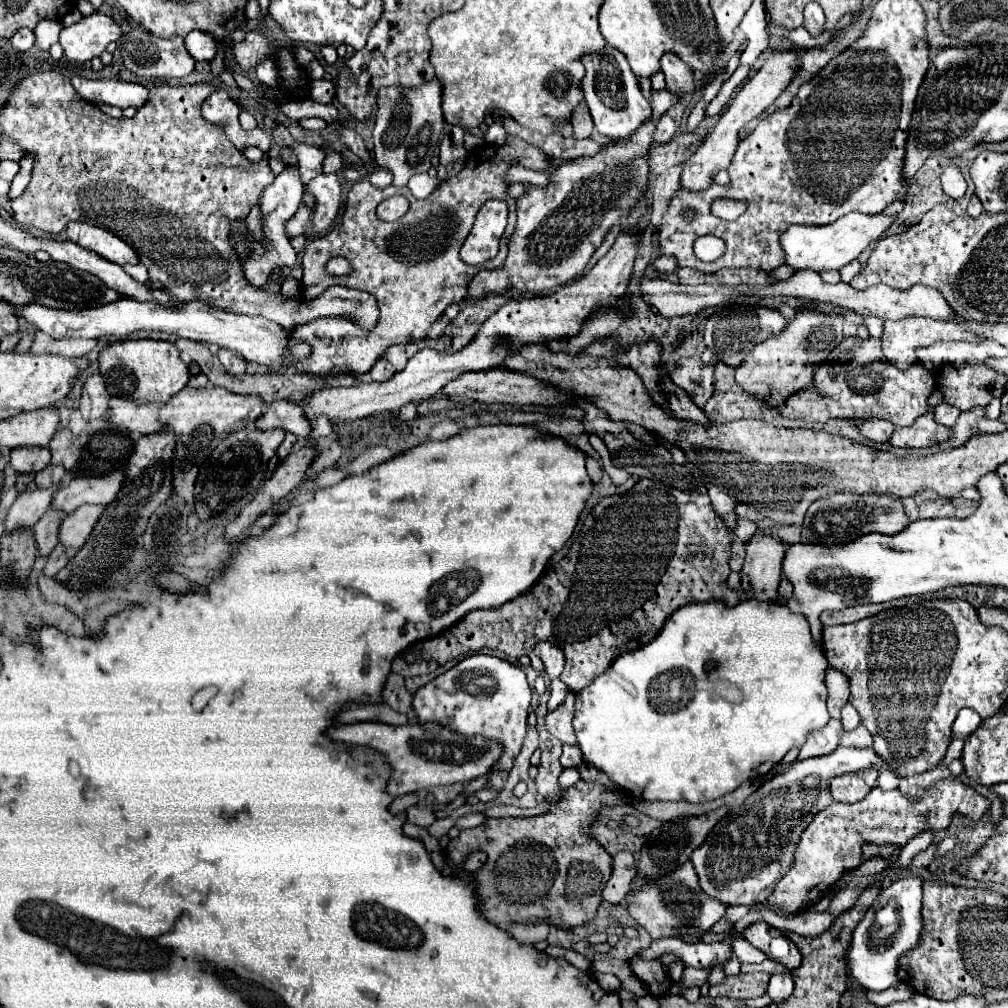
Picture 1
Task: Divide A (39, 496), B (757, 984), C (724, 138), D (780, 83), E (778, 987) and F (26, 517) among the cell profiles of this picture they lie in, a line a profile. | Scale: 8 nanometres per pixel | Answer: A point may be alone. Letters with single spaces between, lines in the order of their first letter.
A F
B
C D
E

